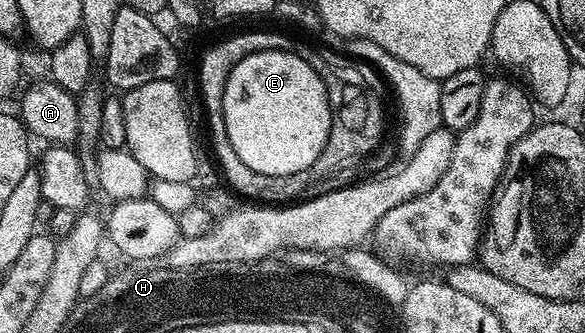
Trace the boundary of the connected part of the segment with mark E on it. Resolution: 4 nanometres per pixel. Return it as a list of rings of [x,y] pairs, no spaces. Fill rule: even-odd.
[[[264,50],[239,60],[239,64],[235,64],[235,68],[231,68],[231,76],[227,76],[227,84],[223,92],[223,116],[227,124],[227,136],[231,140],[231,148],[235,148],[235,156],[239,156],[239,160],[243,160],[243,164],[247,164],[247,168],[251,168],[255,172],[263,172],[263,176],[286,178],[295,172],[303,172],[303,168],[315,164],[319,152],[323,152],[323,148],[327,144],[333,111],[329,109],[329,95],[325,93],[323,80],[319,76],[319,72],[313,67],[312,62],[303,60],[290,50]]]

